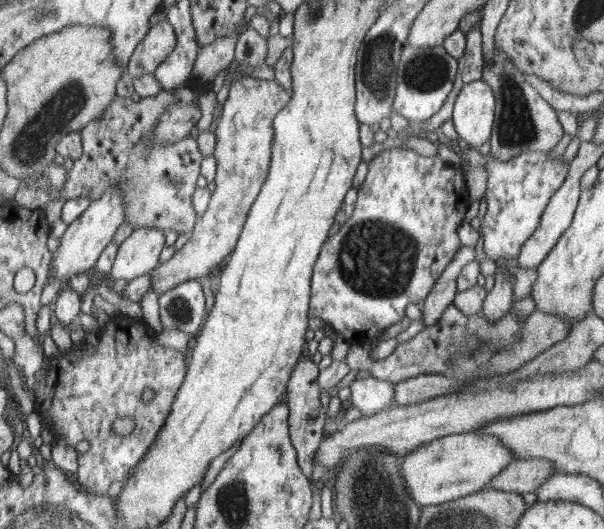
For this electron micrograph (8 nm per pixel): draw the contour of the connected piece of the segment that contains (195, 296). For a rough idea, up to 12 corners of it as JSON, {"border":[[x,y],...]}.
{"border":[[199,279],[160,295],[163,329],[193,339],[207,311]]}

